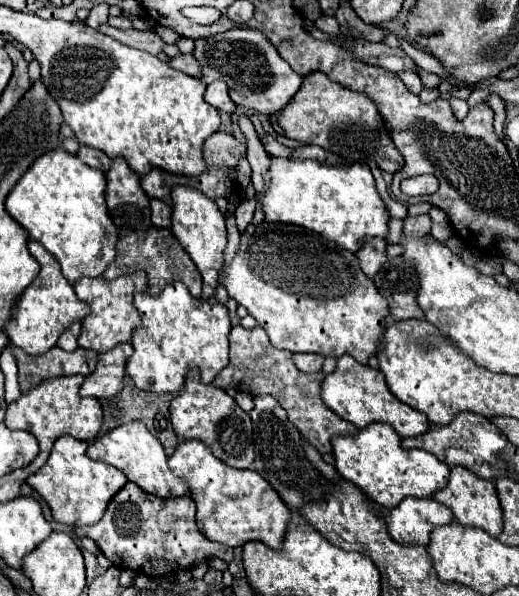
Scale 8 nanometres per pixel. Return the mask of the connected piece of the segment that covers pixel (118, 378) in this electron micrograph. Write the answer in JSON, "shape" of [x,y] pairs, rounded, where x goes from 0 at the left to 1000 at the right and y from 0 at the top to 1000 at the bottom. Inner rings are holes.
{"shape":[[[249,576],[225,579],[214,589],[191,596],[187,619],[164,633],[164,643],[152,656],[156,666],[222,666],[237,653],[237,629],[241,629],[241,609],[256,596],[256,582]]]}

